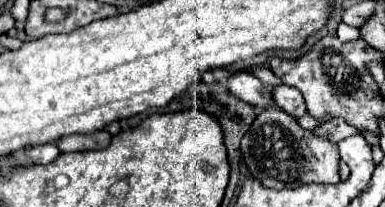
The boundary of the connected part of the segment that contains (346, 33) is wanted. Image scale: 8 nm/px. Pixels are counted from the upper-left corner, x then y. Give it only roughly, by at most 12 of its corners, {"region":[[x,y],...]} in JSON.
{"region":[[341,22],[337,36],[341,42],[357,40],[361,36],[359,28]]}

